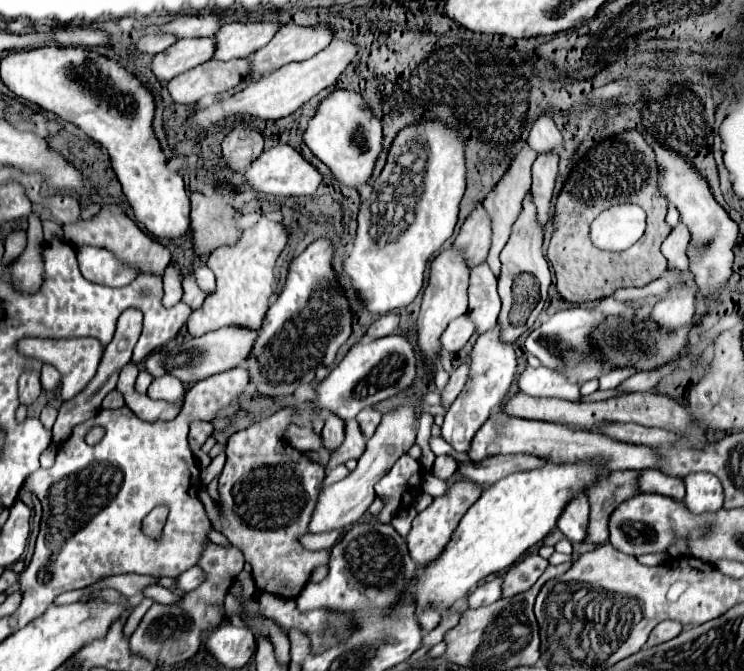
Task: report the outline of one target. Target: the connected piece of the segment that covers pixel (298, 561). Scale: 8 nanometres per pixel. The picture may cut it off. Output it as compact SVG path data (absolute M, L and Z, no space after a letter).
M277 411L271 417L243 431L233 433L227 441L227 463L223 467L223 473L219 475L217 485L219 501L213 501L207 489L199 493L199 499L203 497L203 505L213 523L213 529L223 533L231 541L231 545L235 545L243 553L245 561L253 567L253 579L257 589L277 597L295 599L301 593L301 589L309 583L313 569L329 563L331 549L309 551L299 541L299 537L309 533L307 527L323 487L325 471L319 465L313 465L311 461L301 457L301 453L287 443L283 431L289 423L291 423L291 411Z

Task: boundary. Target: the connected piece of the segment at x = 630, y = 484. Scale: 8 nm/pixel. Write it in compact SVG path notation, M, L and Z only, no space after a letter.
M613 471L603 483L597 483L587 491L589 503L591 503L591 519L589 519L589 537L587 541L601 545L609 539L609 517L619 503L625 503L627 499L639 495L639 475L641 471Z

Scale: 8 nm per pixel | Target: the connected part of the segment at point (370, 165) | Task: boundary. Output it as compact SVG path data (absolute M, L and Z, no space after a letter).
M341 89L321 101L315 117L309 121L303 139L313 151L313 155L331 169L333 177L341 185L351 189L359 189L361 185L369 183L379 153L383 149L383 133L379 119L371 115L367 103L359 93Z

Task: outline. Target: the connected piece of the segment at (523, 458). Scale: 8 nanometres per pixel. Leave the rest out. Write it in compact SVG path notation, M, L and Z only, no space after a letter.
M515 453L515 455L495 455L491 459L485 459L481 463L459 463L459 471L483 485L483 483L497 483L499 479L517 473L517 471L529 471L535 467L543 467L547 463L547 459L537 457L537 455L527 455L527 453Z

